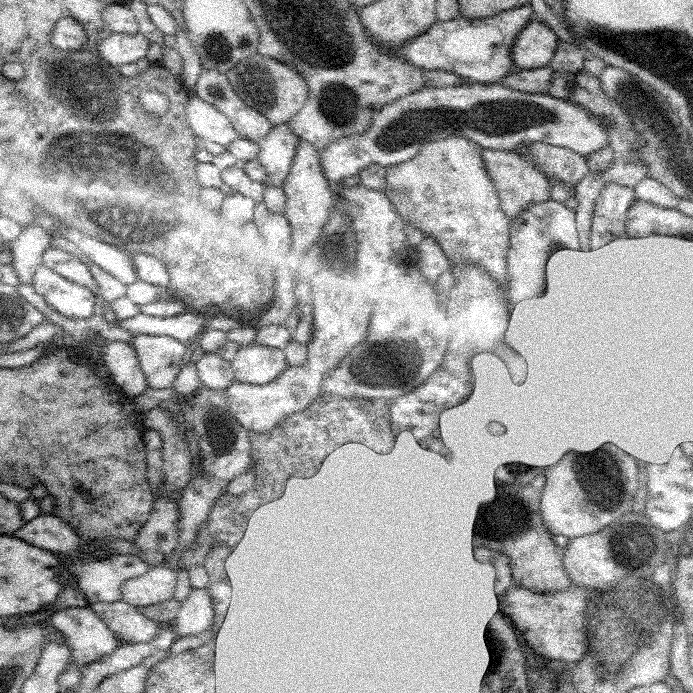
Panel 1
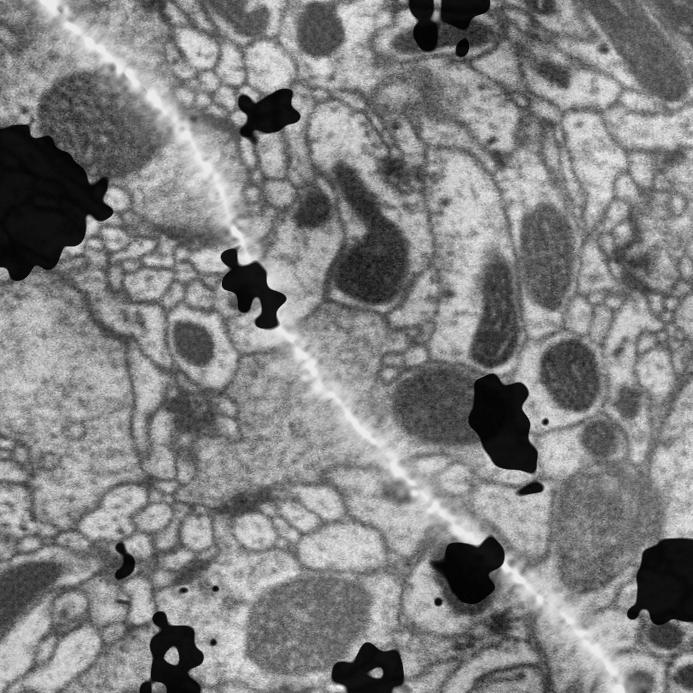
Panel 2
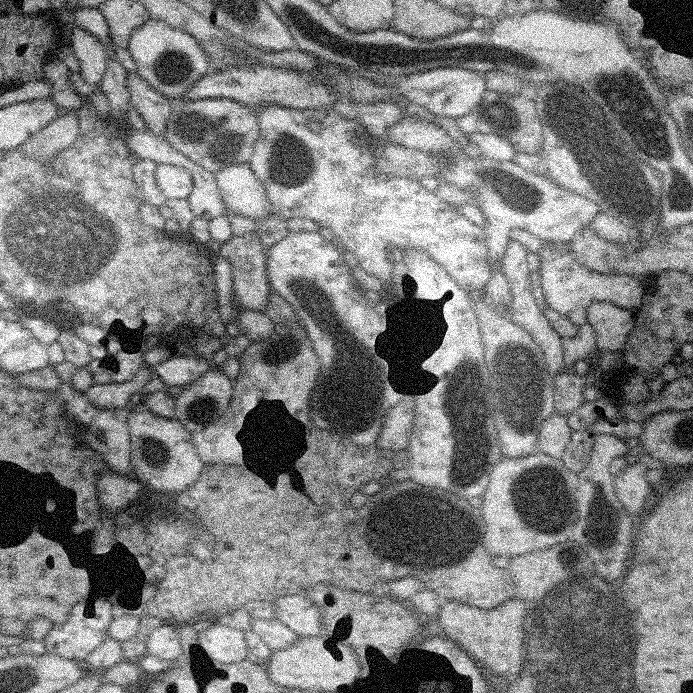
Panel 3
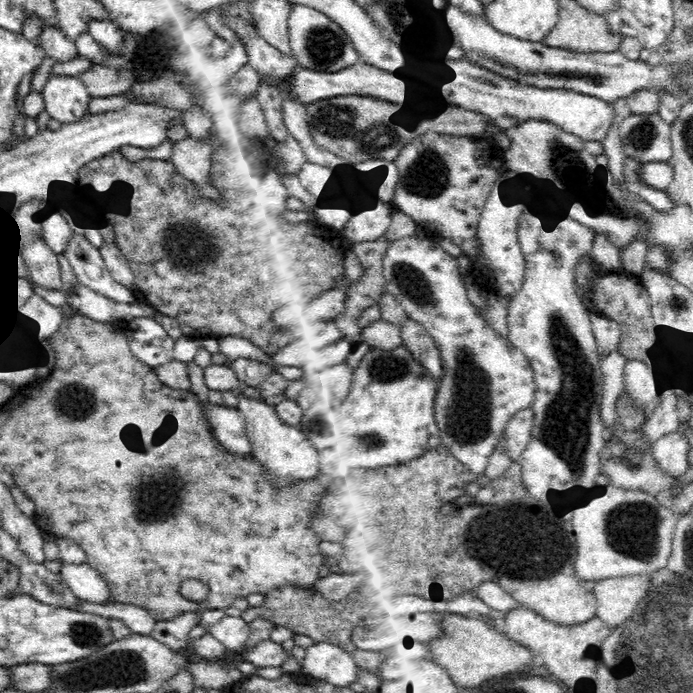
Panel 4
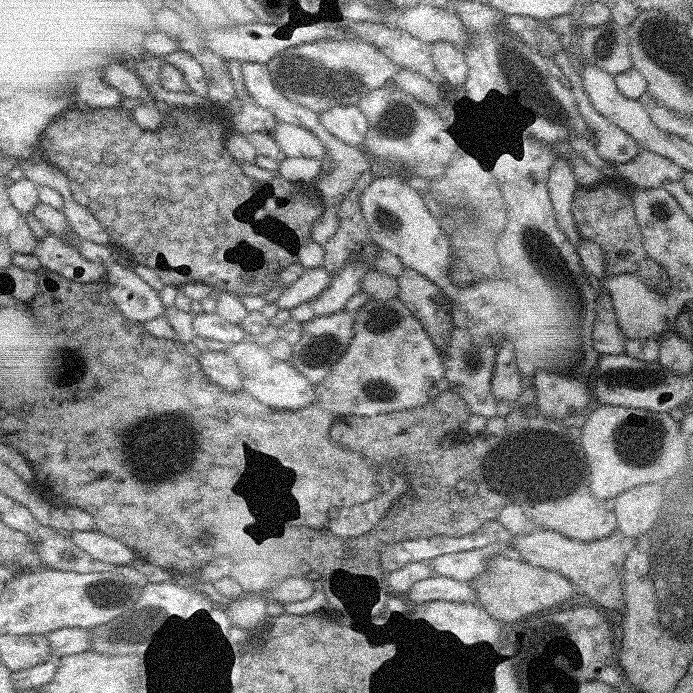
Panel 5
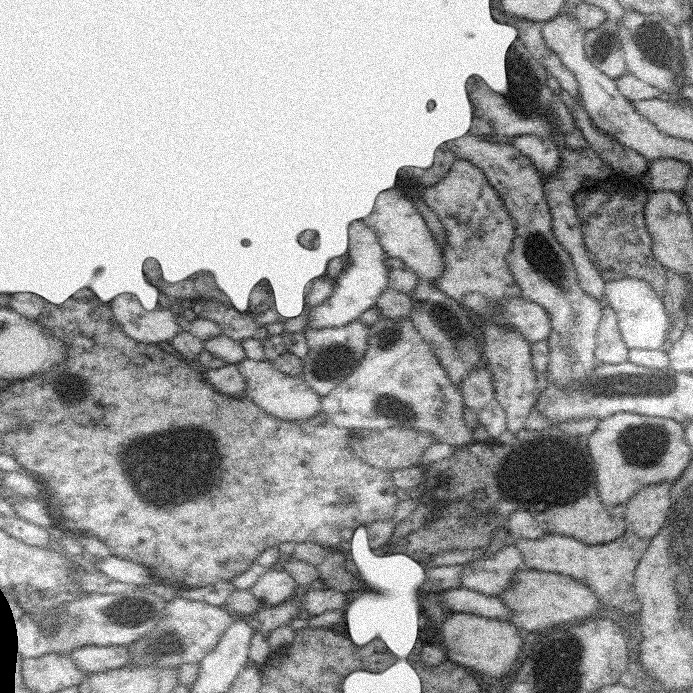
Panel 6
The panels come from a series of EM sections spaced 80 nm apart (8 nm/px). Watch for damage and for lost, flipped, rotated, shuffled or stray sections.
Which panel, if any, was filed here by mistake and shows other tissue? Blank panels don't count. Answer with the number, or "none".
none

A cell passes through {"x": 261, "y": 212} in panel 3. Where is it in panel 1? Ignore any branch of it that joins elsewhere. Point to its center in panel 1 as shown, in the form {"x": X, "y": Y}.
{"x": 278, "y": 151}

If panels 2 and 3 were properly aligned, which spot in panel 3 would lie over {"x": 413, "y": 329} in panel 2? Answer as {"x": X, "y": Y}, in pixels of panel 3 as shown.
{"x": 386, "y": 455}

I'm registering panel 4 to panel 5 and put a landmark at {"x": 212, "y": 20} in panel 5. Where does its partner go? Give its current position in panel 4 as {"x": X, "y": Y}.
{"x": 257, "y": 54}

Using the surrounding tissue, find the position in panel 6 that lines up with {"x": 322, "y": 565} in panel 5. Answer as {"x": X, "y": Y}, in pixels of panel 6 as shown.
{"x": 336, "y": 580}

